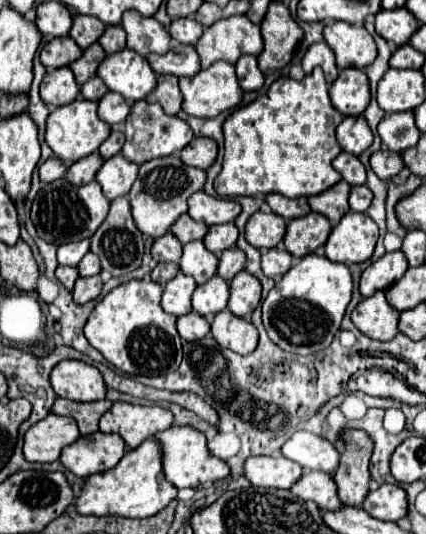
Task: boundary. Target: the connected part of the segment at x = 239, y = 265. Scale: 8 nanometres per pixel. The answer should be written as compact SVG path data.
M231 247L229 251L223 251L219 257L219 277L223 277L227 283L245 269L245 253L239 247Z

